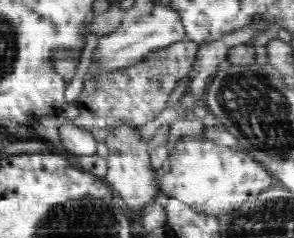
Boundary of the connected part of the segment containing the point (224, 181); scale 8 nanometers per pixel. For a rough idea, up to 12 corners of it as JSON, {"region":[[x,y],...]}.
{"region":[[180,140],[160,192],[228,214],[276,179],[246,151]]}

